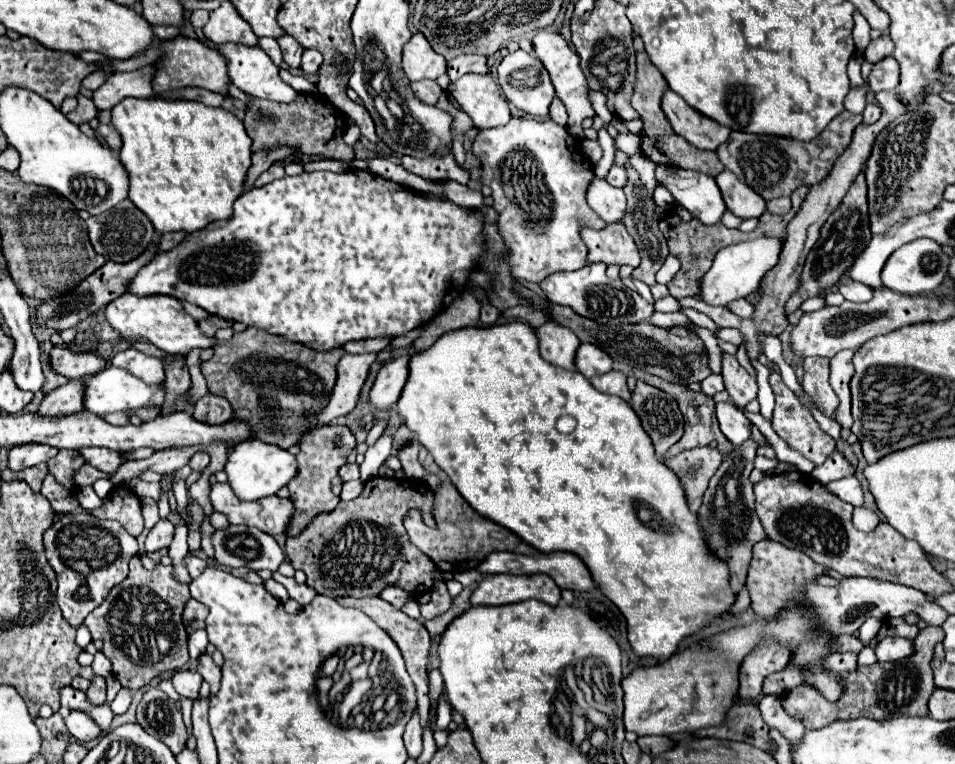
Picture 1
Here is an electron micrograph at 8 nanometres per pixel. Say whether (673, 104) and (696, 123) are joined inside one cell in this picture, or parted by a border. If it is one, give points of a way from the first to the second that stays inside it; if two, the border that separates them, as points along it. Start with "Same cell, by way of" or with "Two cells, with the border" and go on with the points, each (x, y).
Same cell, by way of (696, 122)

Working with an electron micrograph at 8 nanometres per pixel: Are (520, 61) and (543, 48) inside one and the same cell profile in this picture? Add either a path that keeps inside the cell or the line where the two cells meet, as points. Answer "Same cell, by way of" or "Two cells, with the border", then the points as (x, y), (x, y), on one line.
Two cells, with the border (533, 53), (540, 59), (544, 68), (548, 71), (550, 80), (555, 88), (556, 97)

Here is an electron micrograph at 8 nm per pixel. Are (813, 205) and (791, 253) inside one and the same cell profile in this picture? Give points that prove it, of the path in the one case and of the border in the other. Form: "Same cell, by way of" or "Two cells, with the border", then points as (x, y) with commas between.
Same cell, by way of (801, 234)

